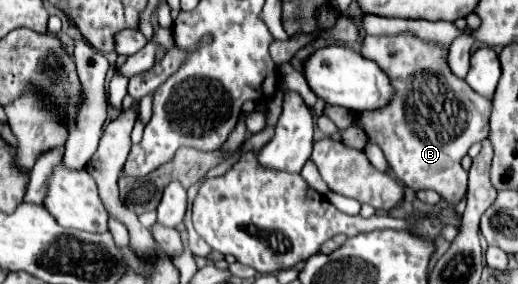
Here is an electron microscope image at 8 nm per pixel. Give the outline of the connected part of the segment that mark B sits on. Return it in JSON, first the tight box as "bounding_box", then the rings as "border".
{"bounding_box":[360,33,492,205],"border":[[[398,33],[398,35],[366,35],[362,37],[360,55],[372,59],[380,65],[380,69],[390,77],[394,87],[394,95],[388,105],[372,111],[360,111],[360,121],[364,125],[368,141],[374,141],[386,155],[396,179],[414,189],[432,189],[440,193],[442,201],[448,205],[458,205],[468,187],[468,173],[462,169],[460,159],[468,153],[470,145],[488,137],[488,119],[492,101],[472,91],[472,87],[456,77],[448,67],[448,49],[440,47],[438,43],[424,41],[412,33]]]}

